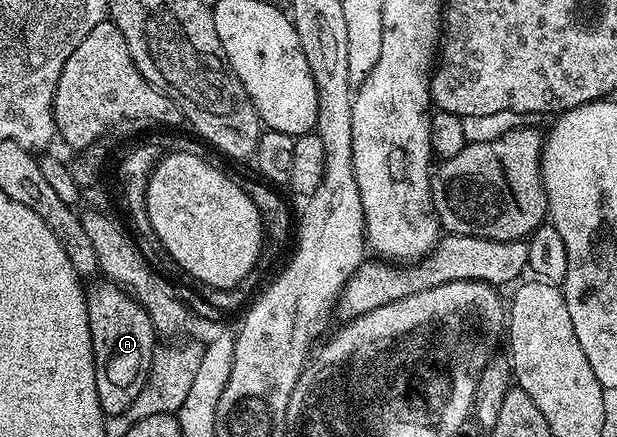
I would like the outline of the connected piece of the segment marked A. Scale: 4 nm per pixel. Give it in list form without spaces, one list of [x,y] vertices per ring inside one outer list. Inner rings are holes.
[[[100,282],[86,290],[85,304],[95,357],[95,393],[99,393],[102,415],[109,416],[131,409],[131,403],[143,391],[159,336],[137,299],[116,283]]]

